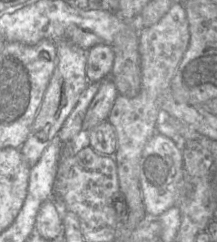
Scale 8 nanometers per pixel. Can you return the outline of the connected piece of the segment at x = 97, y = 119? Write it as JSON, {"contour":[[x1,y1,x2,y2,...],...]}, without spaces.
{"contour":[[109,77,100,82,98,92,91,101,82,124,82,129,85,131,89,131,98,124,107,121,118,96,117,89]]}

